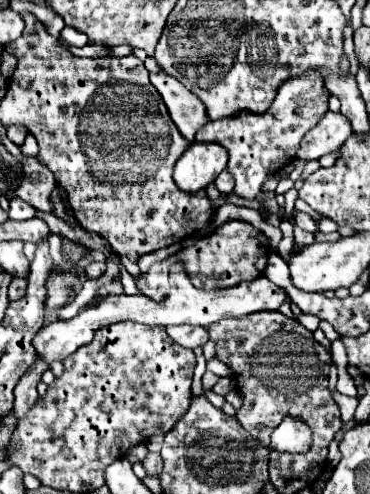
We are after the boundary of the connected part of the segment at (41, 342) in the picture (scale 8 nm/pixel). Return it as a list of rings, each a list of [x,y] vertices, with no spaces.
[[[174,265],[170,269],[170,279],[172,279],[172,293],[170,297],[166,297],[162,303],[150,301],[147,296],[142,293],[135,295],[108,295],[104,299],[100,299],[96,305],[90,305],[88,309],[84,309],[82,313],[78,313],[74,319],[68,321],[52,321],[48,325],[44,325],[38,335],[34,335],[34,349],[36,355],[44,361],[44,363],[52,363],[52,361],[64,361],[66,357],[70,357],[78,347],[88,345],[92,341],[92,333],[104,325],[112,325],[112,323],[120,323],[120,321],[134,321],[134,323],[144,323],[150,327],[156,325],[200,325],[200,327],[210,327],[212,323],[226,319],[226,317],[244,317],[250,313],[258,313],[258,311],[276,311],[282,303],[288,301],[288,295],[282,287],[274,285],[270,279],[266,279],[264,275],[260,275],[258,279],[246,281],[246,283],[238,283],[238,287],[228,287],[228,289],[198,289],[190,283],[190,279],[186,277],[184,269],[180,265]]]

